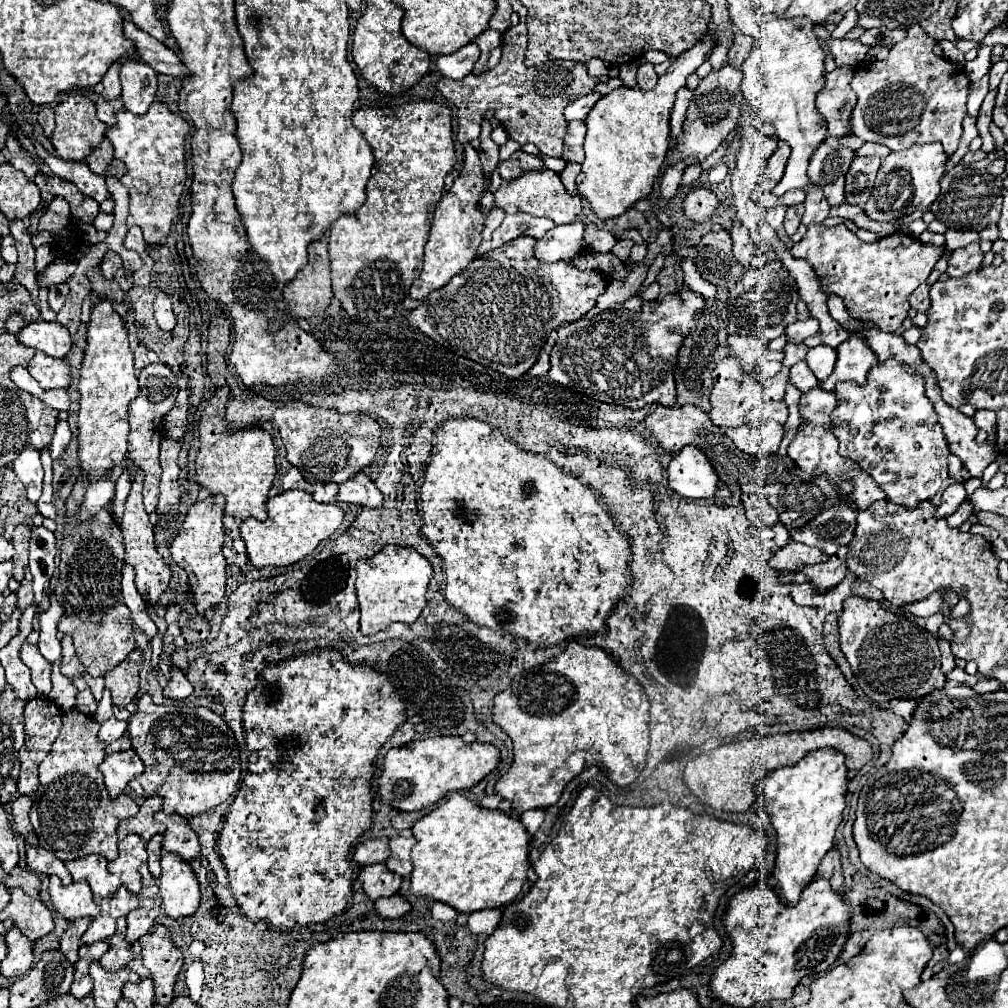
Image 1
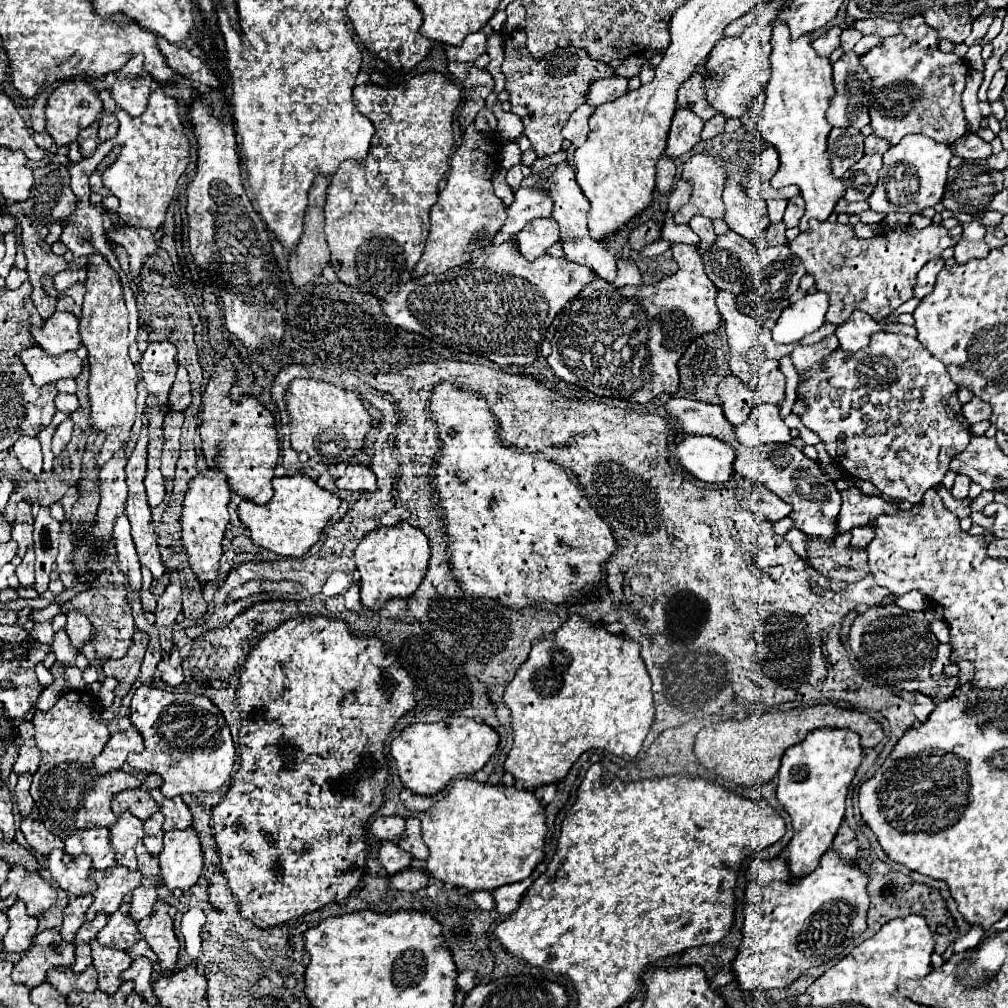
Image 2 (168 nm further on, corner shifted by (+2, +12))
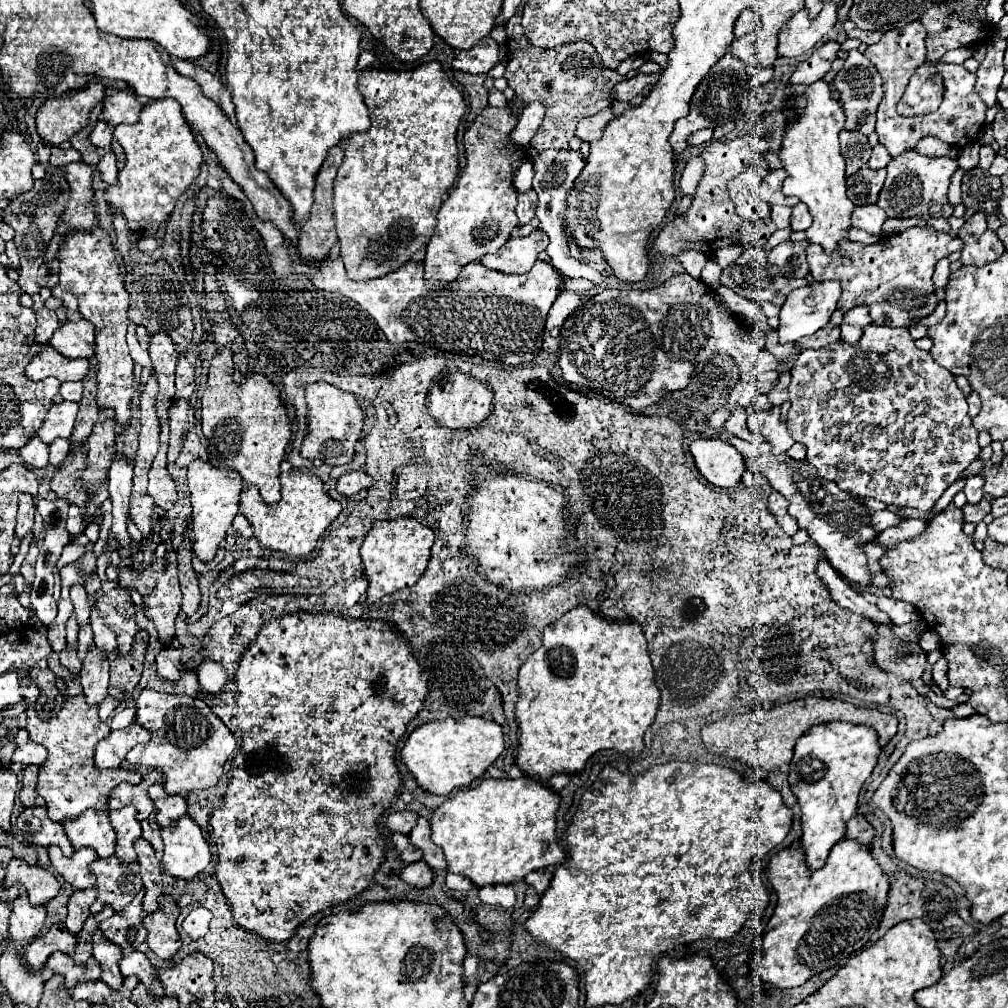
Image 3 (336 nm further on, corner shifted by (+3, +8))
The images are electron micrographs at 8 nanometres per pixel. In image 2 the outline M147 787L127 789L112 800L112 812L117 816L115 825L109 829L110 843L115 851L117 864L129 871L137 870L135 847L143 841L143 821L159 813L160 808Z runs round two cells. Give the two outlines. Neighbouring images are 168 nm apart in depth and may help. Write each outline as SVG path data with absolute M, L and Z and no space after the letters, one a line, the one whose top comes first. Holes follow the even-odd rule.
M141 785L139 788L127 789L127 791L116 795L111 803L114 815L132 814L137 819L146 821L152 815L159 813L159 805L152 799L150 791L146 788Z
M122 814L117 816L117 821L109 829L109 833L117 864L129 871L136 871L135 847L144 838L143 821L132 814Z

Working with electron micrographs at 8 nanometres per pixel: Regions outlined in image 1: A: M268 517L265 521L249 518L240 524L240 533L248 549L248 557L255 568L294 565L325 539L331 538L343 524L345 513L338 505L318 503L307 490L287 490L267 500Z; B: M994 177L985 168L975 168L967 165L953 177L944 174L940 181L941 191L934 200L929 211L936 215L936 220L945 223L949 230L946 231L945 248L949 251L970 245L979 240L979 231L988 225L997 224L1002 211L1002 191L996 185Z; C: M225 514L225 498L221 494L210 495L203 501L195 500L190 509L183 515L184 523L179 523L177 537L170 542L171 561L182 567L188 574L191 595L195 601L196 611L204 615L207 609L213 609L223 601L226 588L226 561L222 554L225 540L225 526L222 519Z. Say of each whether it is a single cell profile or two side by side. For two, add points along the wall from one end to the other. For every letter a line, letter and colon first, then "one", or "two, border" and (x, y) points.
A: one
B: two, border (949, 229), (970, 229), (977, 232)
C: one

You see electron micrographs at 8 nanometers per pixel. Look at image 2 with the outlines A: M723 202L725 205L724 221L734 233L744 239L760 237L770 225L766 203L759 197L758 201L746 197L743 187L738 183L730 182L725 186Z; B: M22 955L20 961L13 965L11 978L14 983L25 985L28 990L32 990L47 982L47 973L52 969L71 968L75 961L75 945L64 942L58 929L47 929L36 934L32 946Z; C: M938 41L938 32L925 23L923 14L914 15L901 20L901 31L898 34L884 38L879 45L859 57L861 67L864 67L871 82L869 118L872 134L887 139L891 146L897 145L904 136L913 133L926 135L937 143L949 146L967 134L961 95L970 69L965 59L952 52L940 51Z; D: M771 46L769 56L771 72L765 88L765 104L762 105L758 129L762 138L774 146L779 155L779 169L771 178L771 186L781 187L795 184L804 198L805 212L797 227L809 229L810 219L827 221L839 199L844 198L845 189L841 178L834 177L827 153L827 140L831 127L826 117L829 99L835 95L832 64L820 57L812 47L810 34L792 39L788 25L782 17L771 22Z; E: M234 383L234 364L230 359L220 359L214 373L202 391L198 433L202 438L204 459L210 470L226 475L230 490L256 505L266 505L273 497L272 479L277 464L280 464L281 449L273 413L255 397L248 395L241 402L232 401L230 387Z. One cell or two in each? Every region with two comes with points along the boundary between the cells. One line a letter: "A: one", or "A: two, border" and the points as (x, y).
A: one
B: one
C: one
D: one
E: one

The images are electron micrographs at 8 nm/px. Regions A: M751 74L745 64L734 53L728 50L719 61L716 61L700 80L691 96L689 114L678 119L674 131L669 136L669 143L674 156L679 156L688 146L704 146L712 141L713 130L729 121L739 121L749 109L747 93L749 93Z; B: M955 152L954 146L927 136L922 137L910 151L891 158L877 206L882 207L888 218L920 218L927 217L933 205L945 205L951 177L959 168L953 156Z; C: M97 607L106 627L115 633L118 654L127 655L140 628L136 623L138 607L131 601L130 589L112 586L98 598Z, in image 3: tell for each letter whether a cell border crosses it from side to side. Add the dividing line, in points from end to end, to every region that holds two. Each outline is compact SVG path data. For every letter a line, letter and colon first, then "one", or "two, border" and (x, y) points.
A: two, border (712, 130), (710, 128), (695, 130), (687, 139), (688, 145)
B: two, border (913, 148), (920, 154), (927, 156), (952, 156)
C: one

